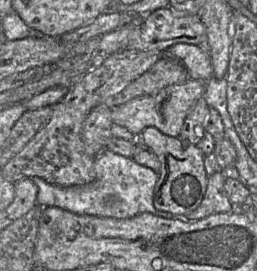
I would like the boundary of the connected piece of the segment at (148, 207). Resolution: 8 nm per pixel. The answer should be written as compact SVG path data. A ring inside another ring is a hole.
M104 150L95 158L94 170L93 181L69 187L56 186L38 177L32 178L38 187L37 204L44 208L62 208L79 215L125 219L148 212L164 219L182 219L182 216L155 208L154 191L159 175L151 168L138 164L131 158Z

